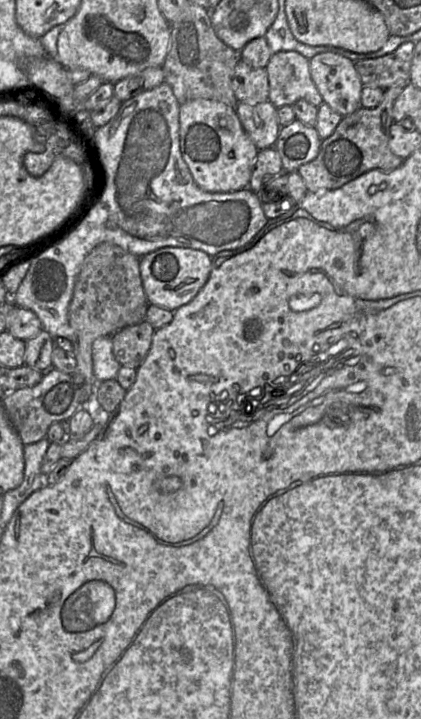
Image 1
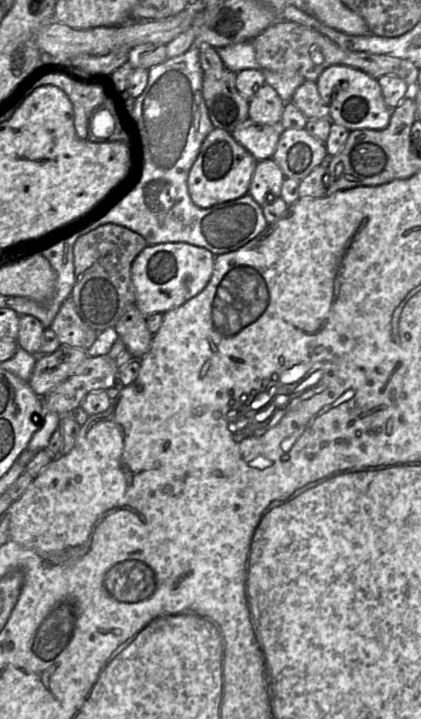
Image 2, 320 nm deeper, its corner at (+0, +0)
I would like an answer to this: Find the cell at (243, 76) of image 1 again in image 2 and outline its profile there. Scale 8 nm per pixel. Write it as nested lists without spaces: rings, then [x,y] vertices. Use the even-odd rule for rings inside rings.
[[[264,84],[249,100],[249,118],[261,124],[279,125],[284,106],[278,93]]]

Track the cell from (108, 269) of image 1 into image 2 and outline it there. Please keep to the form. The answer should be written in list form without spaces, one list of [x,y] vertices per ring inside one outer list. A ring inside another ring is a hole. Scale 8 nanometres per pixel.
[[[108,223],[81,236],[73,249],[75,284],[70,297],[81,320],[96,332],[115,327],[128,308],[136,305],[132,263],[148,243],[125,226]]]

